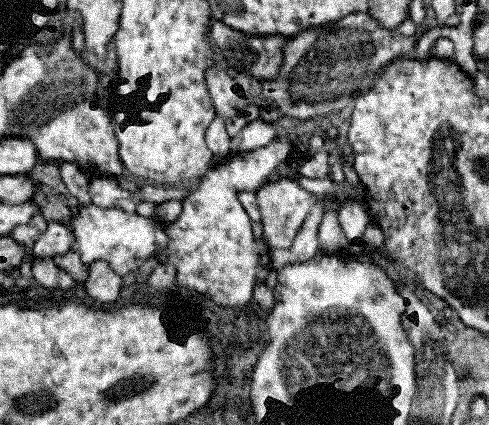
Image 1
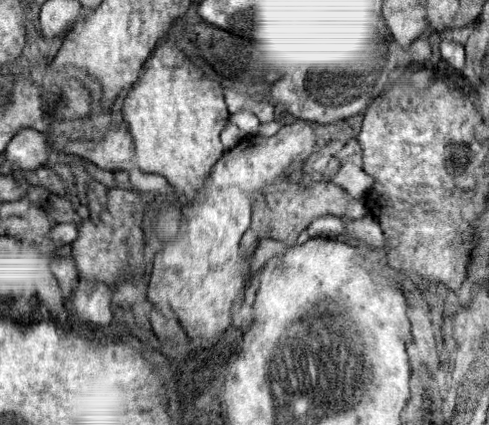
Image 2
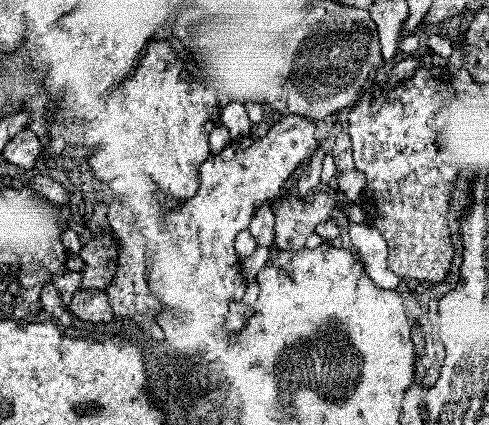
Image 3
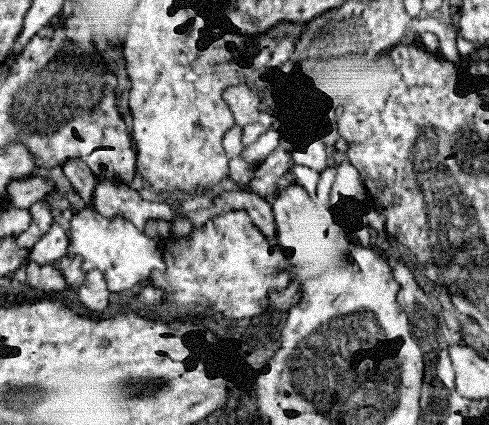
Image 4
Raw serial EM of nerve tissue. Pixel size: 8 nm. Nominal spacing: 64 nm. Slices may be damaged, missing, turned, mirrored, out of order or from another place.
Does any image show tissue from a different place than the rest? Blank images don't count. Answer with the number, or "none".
none

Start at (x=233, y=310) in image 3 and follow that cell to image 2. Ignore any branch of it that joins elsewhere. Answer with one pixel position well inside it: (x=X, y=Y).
(x=242, y=319)

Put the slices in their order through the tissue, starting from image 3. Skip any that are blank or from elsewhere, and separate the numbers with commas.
3, 2, 1, 4

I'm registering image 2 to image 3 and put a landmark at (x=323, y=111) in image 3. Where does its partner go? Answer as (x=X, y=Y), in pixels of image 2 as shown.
(x=335, y=116)

